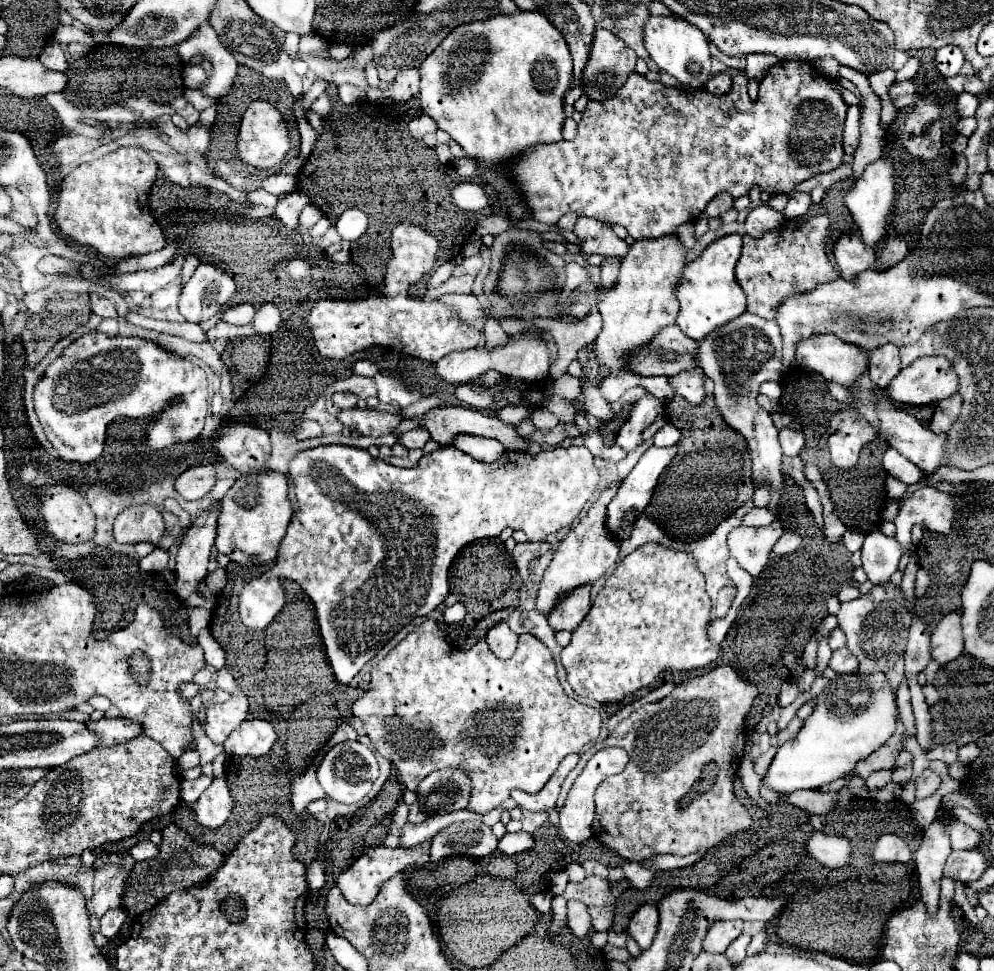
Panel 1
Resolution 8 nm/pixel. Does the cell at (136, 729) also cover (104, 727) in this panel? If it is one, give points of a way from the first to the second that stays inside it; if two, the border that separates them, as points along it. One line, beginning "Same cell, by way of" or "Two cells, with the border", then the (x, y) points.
Same cell, by way of (109, 728)

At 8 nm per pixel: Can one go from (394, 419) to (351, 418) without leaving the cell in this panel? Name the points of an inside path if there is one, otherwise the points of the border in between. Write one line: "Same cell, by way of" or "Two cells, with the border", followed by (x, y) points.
Same cell, by way of (372, 419)

